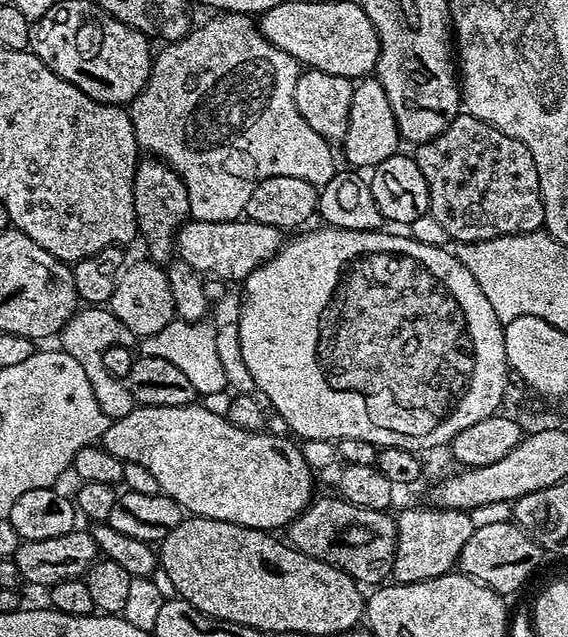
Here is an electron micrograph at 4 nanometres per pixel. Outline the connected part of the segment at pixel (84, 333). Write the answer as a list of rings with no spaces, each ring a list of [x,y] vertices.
[[[81,308],[67,320],[67,324],[59,335],[60,349],[75,356],[79,364],[83,364],[83,372],[87,372],[87,380],[91,380],[91,388],[103,408],[103,412],[110,420],[127,416],[134,408],[133,393],[122,379],[111,376],[107,368],[103,368],[103,352],[112,346],[136,347],[139,335],[131,332],[127,324],[123,324],[113,315],[109,308]]]

